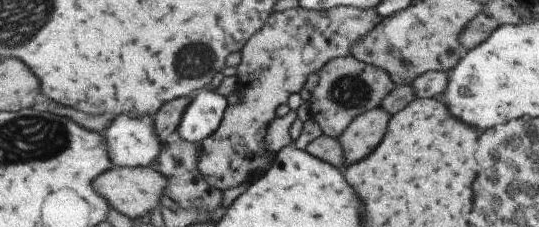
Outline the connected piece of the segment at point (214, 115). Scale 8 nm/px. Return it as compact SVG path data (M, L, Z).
M206 90L199 93L188 106L178 132L181 139L189 142L203 142L220 126L228 107L225 95Z

